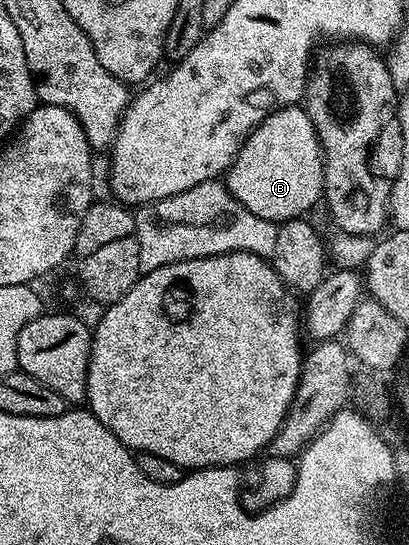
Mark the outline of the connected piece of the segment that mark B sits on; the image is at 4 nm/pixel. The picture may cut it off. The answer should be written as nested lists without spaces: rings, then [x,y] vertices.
[[[300,105],[279,107],[274,113],[267,115],[248,134],[248,140],[236,154],[236,160],[226,172],[226,186],[238,201],[242,201],[242,205],[246,205],[246,209],[250,209],[250,213],[258,213],[258,217],[266,217],[274,224],[279,225],[285,219],[307,216],[307,211],[316,202],[321,202],[324,193],[324,151],[307,110]]]

